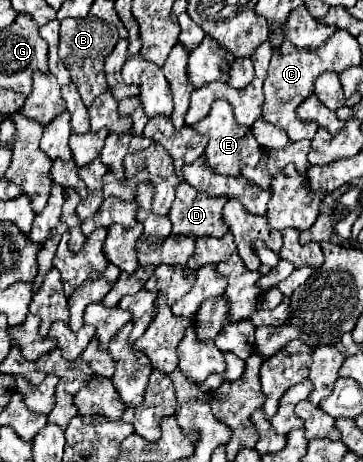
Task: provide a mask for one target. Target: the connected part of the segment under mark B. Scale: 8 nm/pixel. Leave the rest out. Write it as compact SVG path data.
M96 16L86 18L66 18L60 22L60 58L64 58L64 64L70 72L72 82L76 84L82 100L86 106L92 104L96 96L108 90L106 74L104 74L104 60L114 50L116 42L120 40L118 28L114 24L108 24Z

